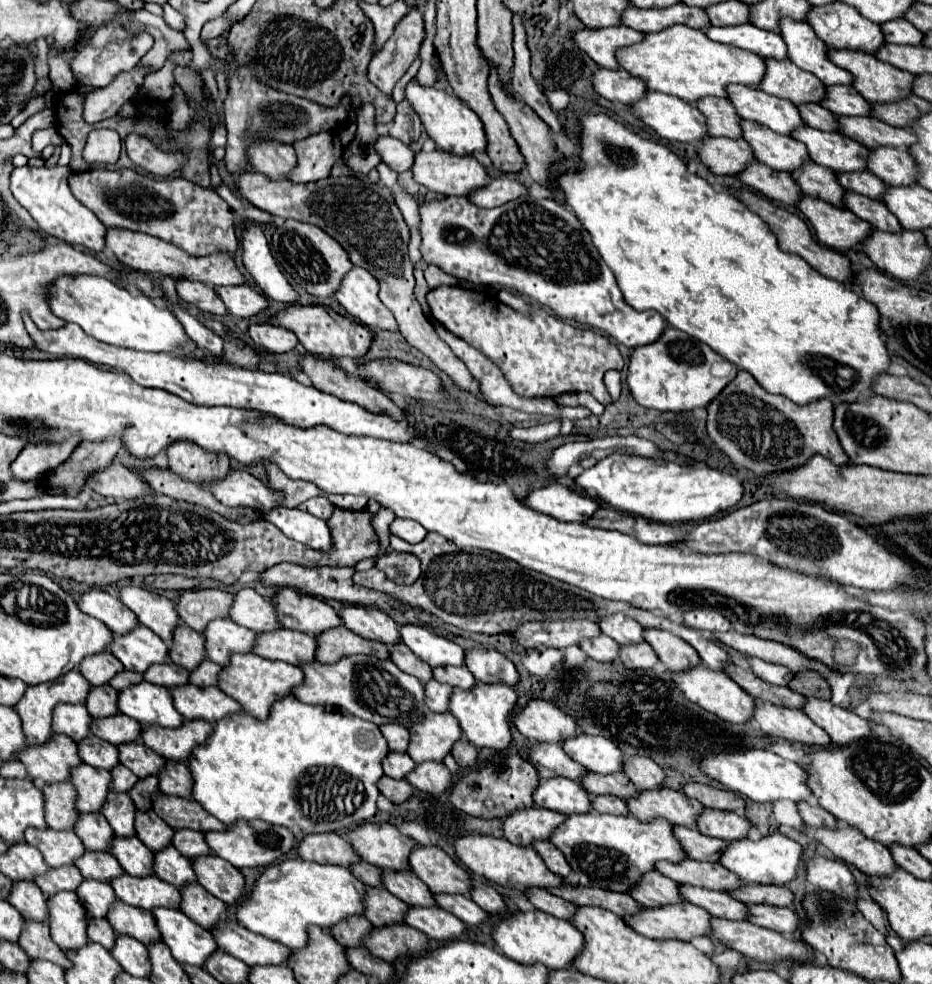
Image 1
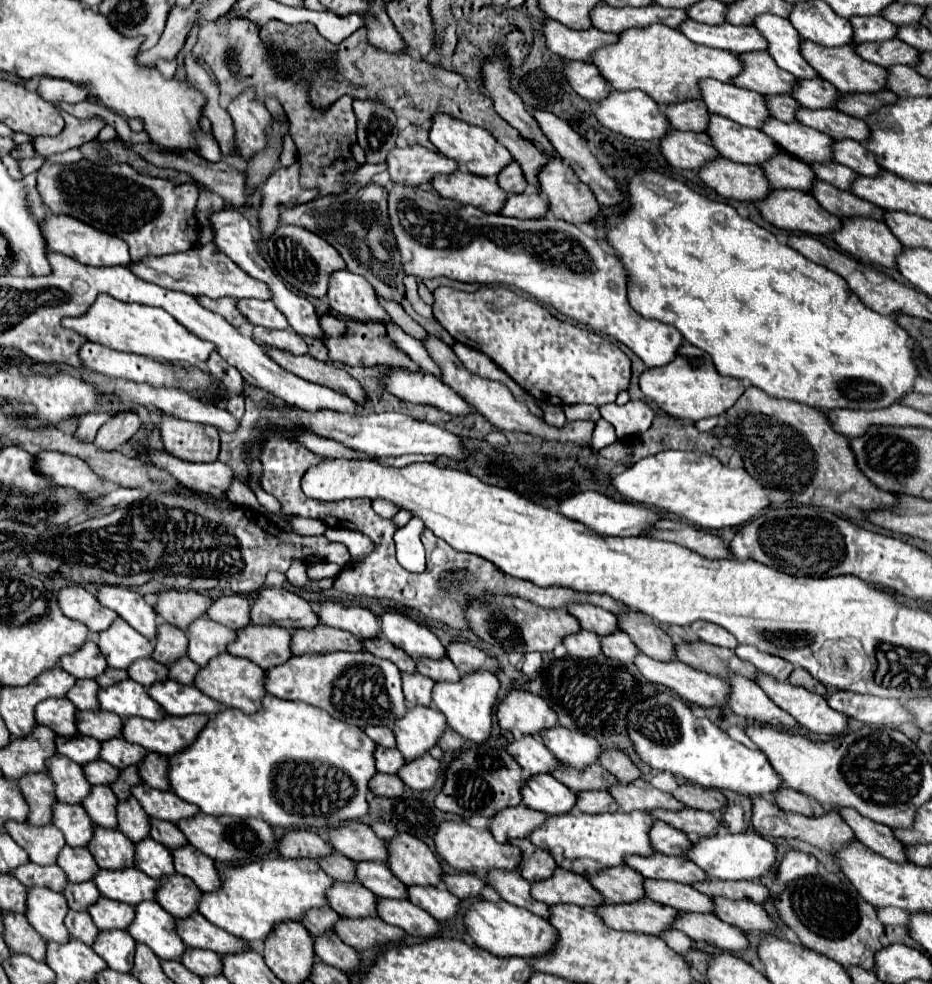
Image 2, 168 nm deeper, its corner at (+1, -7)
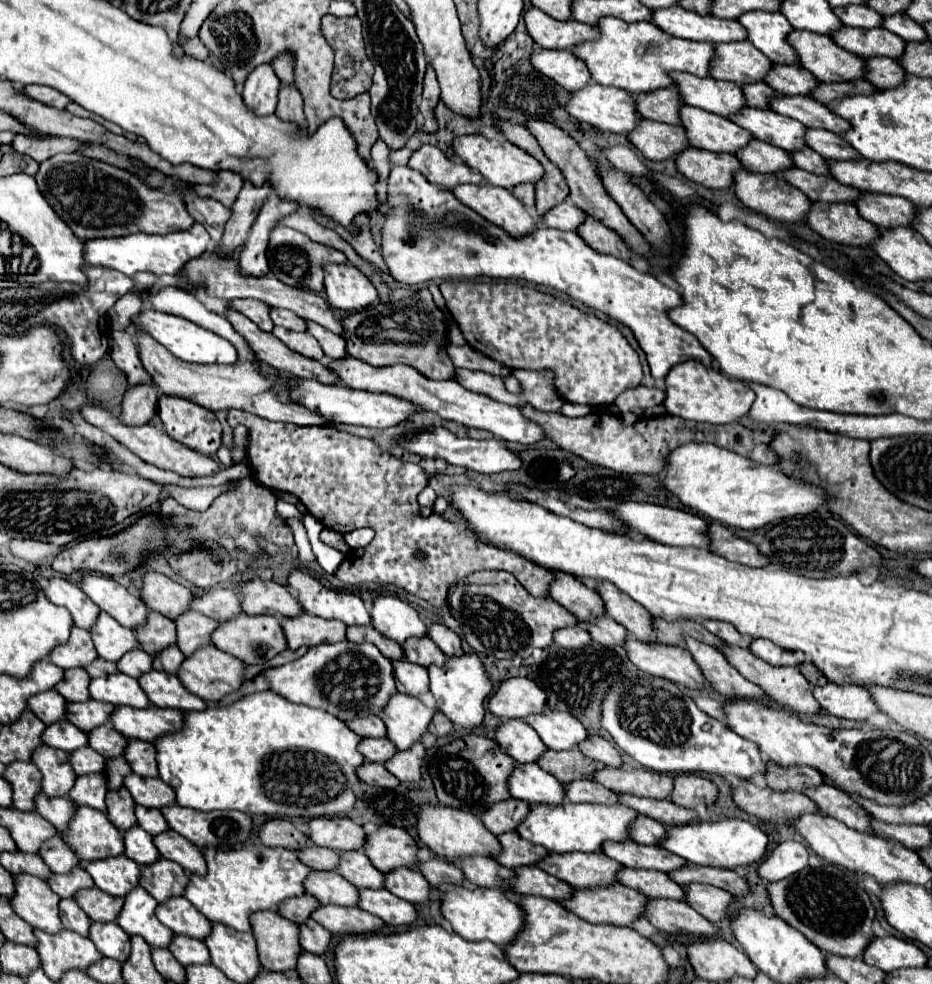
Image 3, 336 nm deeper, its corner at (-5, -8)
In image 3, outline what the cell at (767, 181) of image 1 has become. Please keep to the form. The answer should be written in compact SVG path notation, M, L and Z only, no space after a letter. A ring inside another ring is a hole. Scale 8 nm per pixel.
M686 148L686 152L676 158L676 166L686 178L714 190L732 188L734 174L746 170L736 156L706 152L698 148Z

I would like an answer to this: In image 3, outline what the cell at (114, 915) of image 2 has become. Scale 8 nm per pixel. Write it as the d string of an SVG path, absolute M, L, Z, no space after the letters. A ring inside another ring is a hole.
M90 888L86 892L78 892L74 896L78 906L94 920L94 922L114 922L124 906L122 898L110 896L98 888Z

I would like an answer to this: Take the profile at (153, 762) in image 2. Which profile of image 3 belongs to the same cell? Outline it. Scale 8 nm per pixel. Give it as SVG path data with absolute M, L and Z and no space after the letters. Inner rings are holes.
M132 740L124 752L124 758L130 762L132 772L142 778L158 778L158 764L156 764L156 748L150 742Z

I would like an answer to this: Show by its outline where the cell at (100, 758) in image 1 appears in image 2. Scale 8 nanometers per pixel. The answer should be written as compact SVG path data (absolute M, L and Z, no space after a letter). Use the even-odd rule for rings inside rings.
M74 735L74 737L56 737L56 753L72 759L78 765L96 761L100 757L100 743L92 737Z

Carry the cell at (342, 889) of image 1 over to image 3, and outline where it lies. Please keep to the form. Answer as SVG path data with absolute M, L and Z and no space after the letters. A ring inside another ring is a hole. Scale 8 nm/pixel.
M242 846L240 850L204 850L208 862L208 874L204 878L192 874L190 884L184 892L188 898L210 922L230 926L238 932L252 932L250 916L260 910L278 910L282 900L304 896L304 880L310 876L310 868L300 862L298 854L286 848L268 848L268 846Z

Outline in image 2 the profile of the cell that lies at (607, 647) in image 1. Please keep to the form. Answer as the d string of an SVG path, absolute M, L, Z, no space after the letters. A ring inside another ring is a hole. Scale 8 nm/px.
M578 631L576 635L564 637L564 647L572 657L578 659L592 659L600 653L600 637L592 631Z

